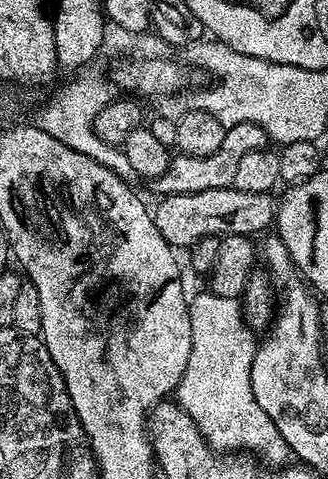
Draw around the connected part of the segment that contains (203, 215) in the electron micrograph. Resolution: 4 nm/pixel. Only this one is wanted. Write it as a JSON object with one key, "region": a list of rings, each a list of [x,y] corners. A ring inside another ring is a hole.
{"region":[[[232,186],[211,188],[207,192],[194,194],[167,194],[160,199],[161,203],[152,207],[151,213],[155,228],[159,228],[159,236],[167,240],[174,248],[193,247],[204,238],[216,238],[226,234],[244,234],[257,236],[260,230],[274,225],[277,217],[278,203],[272,193],[256,194],[243,192]]]}

